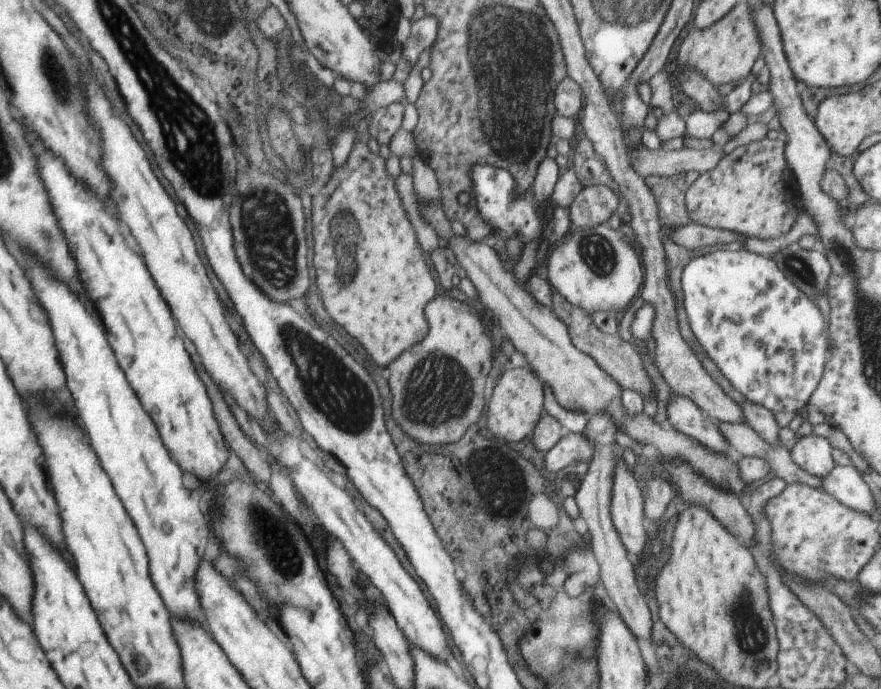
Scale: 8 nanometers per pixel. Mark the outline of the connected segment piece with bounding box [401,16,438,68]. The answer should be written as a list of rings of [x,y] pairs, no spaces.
[[[422,17],[411,24],[410,36],[406,44],[402,44],[402,59],[407,60],[412,68],[419,60],[420,54],[430,48],[438,36],[438,21],[430,17]]]

